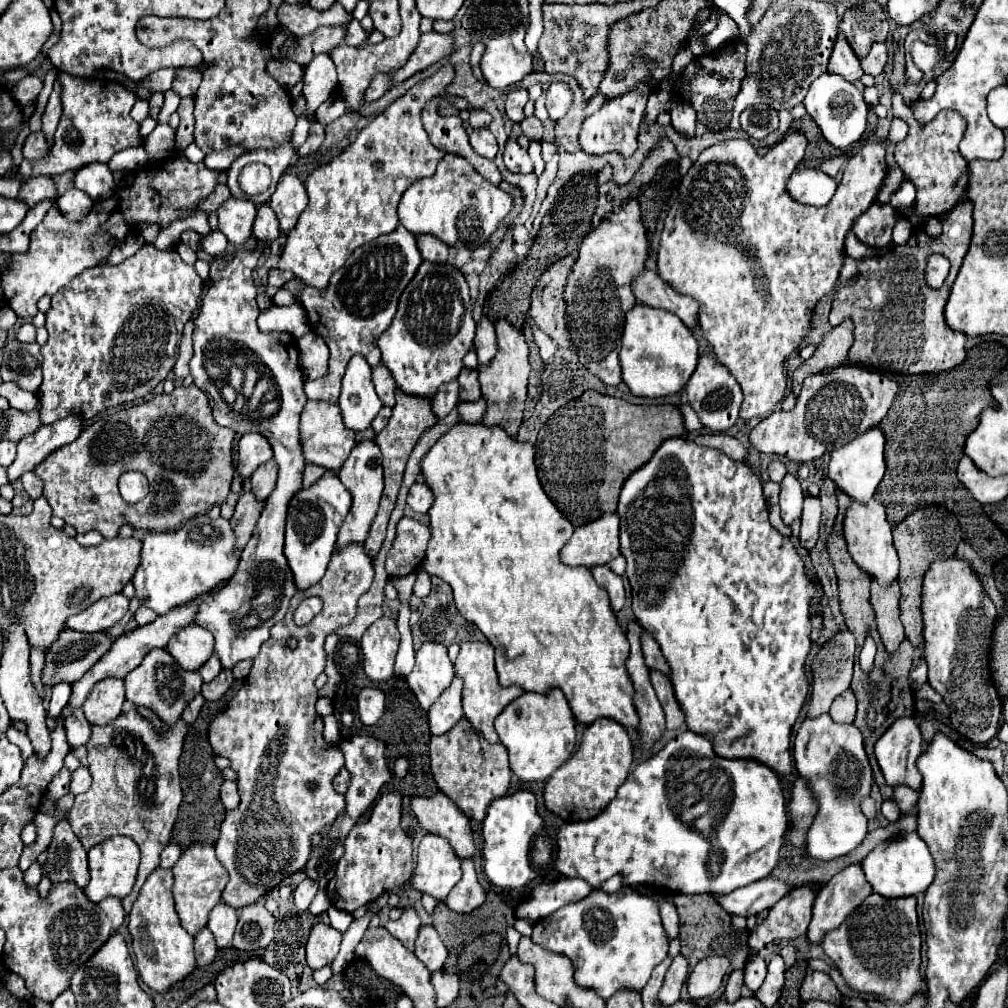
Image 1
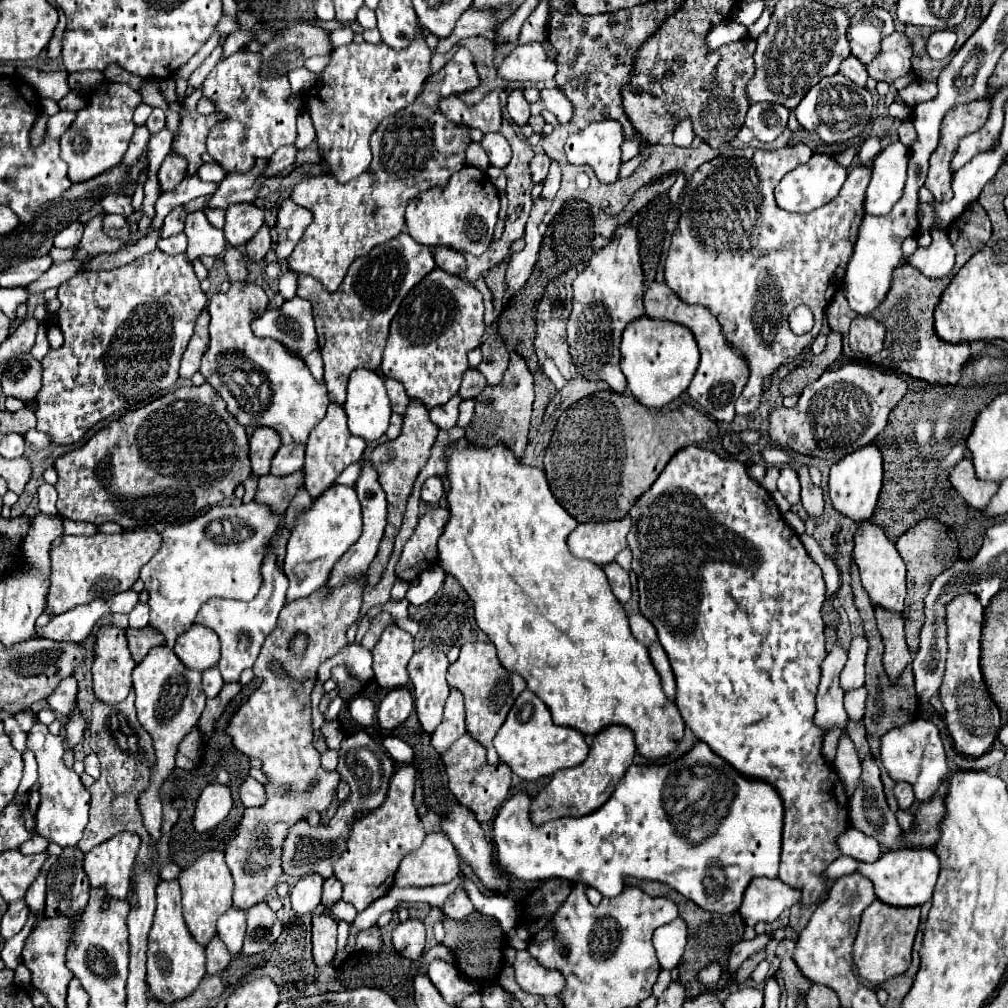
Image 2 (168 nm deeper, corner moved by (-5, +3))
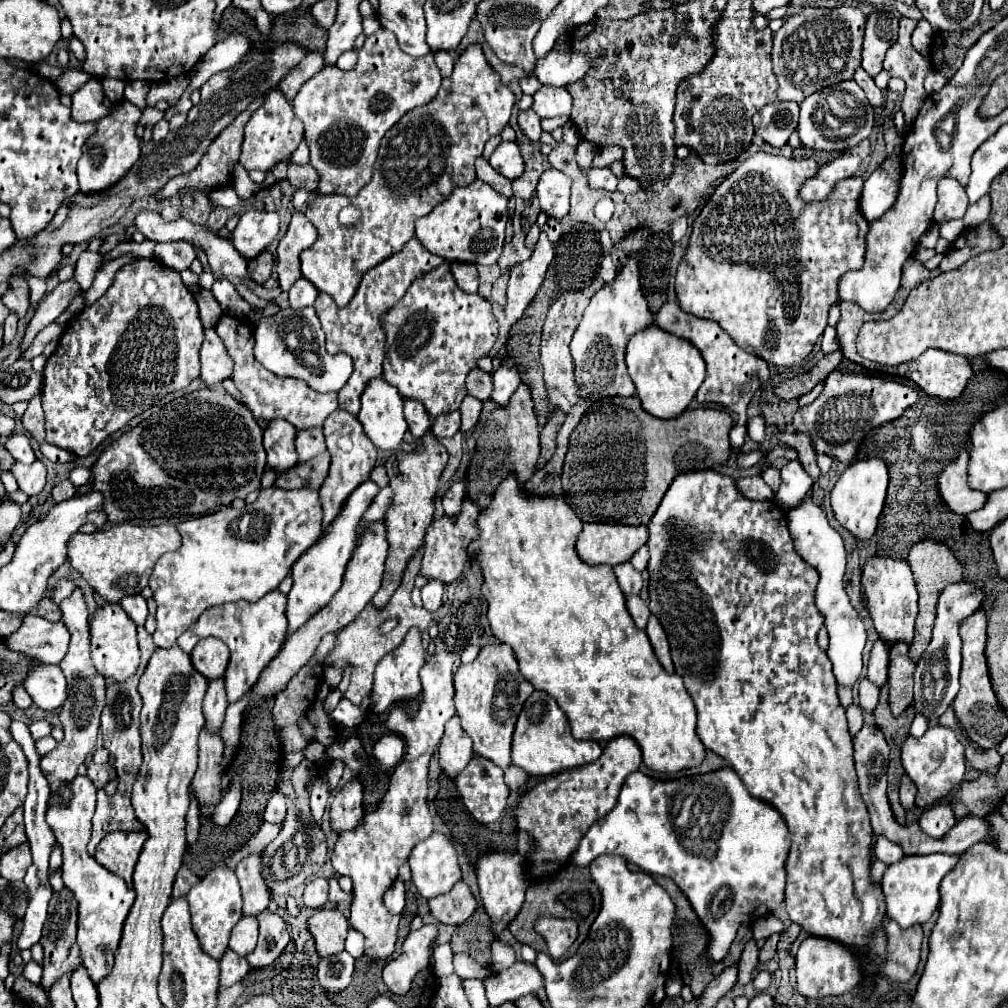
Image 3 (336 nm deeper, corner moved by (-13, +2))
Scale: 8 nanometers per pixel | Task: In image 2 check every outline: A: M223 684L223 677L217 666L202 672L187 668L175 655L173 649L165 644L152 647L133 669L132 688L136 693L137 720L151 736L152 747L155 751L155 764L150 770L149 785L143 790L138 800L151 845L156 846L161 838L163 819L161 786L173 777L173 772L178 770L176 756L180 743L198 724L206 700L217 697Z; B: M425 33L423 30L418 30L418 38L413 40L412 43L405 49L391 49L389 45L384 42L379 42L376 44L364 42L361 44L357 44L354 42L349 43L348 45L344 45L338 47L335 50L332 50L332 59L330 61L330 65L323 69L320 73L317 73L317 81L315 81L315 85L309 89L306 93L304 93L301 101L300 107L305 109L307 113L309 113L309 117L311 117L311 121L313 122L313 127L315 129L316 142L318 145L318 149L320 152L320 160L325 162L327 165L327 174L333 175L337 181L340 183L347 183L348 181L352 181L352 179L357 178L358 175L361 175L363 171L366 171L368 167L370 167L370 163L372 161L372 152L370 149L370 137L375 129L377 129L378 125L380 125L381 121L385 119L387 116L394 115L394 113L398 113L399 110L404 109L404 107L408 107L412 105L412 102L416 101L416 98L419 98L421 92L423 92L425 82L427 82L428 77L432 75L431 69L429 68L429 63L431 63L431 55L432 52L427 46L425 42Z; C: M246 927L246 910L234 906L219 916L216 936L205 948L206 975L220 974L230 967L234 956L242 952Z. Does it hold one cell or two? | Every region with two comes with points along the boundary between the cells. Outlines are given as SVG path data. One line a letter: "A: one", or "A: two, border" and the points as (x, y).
A: two, border (202, 672), (201, 687), (206, 699)
B: one
C: two, border (215, 936), (225, 946), (233, 956)

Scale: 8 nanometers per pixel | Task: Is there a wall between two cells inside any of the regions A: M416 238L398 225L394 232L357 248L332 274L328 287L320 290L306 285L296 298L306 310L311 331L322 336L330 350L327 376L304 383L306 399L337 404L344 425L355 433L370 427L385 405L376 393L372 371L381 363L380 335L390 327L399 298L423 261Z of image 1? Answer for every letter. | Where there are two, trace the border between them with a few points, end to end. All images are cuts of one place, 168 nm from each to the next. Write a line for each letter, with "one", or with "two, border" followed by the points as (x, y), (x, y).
A: two, border (372, 367), (360, 354), (355, 354), (347, 362), (340, 380), (337, 405)

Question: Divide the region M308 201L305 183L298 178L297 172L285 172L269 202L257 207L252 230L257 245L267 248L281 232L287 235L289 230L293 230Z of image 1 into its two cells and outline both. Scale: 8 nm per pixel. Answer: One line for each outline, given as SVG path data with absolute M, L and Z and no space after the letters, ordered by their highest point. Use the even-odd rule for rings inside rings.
M285 172L269 200L278 217L281 232L287 235L289 230L294 229L308 201L305 183L298 178L297 172Z
M269 202L258 205L257 215L253 224L253 238L256 239L257 245L264 248L268 247L270 241L280 236L278 217Z

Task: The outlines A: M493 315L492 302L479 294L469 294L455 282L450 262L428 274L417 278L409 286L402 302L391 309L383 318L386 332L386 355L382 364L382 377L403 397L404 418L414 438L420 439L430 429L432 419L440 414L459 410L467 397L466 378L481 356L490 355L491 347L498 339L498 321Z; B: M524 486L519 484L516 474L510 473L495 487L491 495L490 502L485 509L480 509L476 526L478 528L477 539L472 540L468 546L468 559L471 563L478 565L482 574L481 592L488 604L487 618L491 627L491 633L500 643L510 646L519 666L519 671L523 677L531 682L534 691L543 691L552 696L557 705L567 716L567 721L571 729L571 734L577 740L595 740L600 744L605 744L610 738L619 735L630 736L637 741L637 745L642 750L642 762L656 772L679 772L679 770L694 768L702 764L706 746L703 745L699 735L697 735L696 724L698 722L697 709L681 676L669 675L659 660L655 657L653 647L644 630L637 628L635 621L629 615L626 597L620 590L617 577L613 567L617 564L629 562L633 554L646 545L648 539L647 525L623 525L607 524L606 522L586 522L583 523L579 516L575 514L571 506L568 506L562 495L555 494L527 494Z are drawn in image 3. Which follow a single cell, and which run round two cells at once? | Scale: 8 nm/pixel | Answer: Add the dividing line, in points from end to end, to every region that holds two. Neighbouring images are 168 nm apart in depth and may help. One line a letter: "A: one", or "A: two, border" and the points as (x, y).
A: two, border (403, 397), (416, 399), (432, 418)
B: two, border (584, 523), (575, 540), (576, 553), (587, 563), (604, 563), (612, 567)

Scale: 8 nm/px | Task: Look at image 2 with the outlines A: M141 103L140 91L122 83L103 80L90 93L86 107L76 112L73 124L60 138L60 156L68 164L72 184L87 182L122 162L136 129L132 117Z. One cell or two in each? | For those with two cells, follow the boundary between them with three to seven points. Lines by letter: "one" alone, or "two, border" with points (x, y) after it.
A: one

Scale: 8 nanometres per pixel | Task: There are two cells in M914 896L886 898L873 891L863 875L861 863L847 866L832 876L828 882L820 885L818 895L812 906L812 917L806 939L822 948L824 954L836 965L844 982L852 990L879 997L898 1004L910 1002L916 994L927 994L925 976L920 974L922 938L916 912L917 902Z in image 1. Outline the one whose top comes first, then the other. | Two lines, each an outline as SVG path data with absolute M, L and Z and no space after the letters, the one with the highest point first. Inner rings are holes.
M861 863L847 866L842 872L832 876L828 882L819 887L818 895L812 906L812 917L807 936L805 936L806 939L819 945L825 933L838 928L842 921L860 906L872 892L873 888L871 888L871 885L865 879L865 875L863 875Z
M874 891L834 930L829 930L819 942L824 954L836 965L844 982L852 990L879 997L898 1004L910 1002L916 994L927 994L925 976L920 974L922 938L916 912L917 902L914 896L886 898Z

